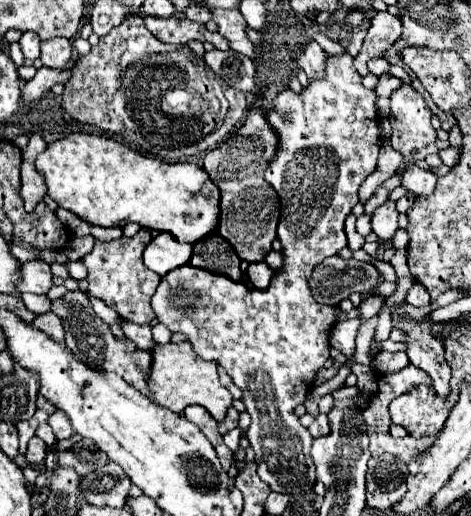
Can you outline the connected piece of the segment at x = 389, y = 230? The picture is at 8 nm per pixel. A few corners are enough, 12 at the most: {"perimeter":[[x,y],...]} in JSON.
{"perimeter":[[393,200],[373,212],[371,228],[379,238],[391,240],[399,212]]}

